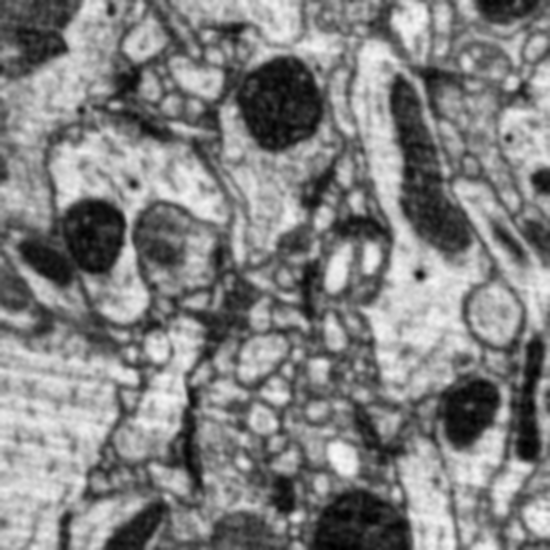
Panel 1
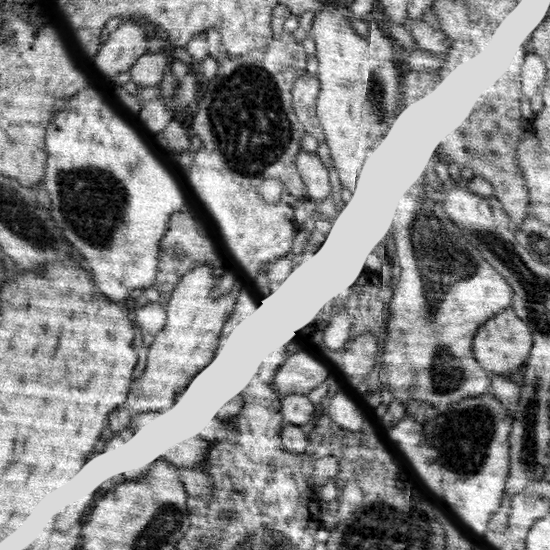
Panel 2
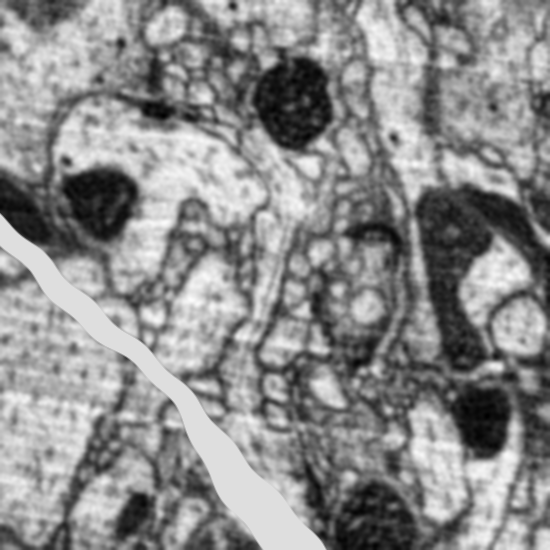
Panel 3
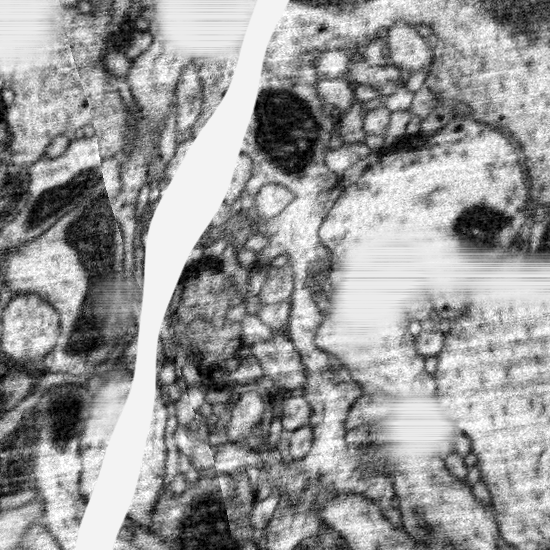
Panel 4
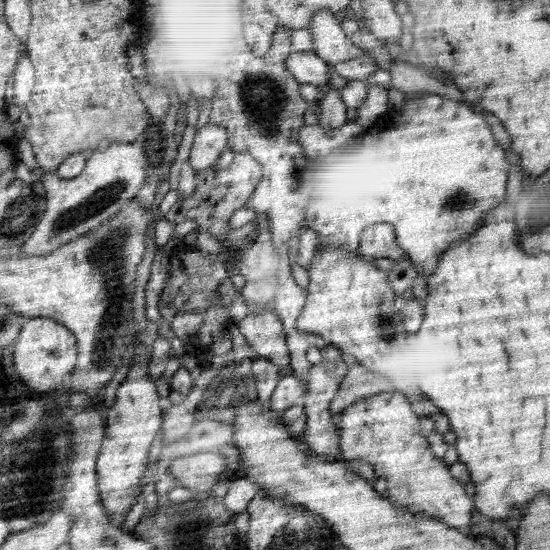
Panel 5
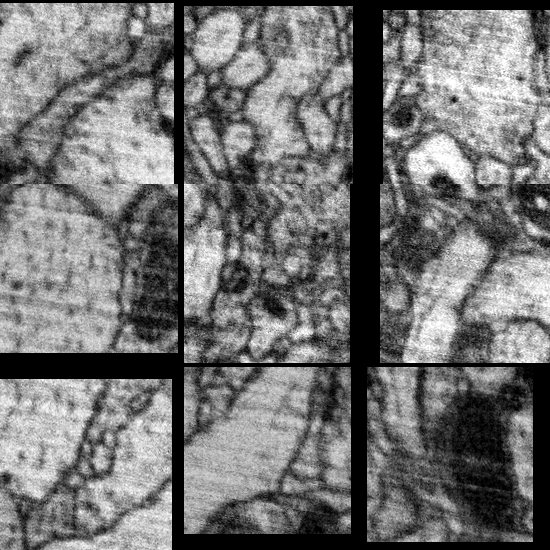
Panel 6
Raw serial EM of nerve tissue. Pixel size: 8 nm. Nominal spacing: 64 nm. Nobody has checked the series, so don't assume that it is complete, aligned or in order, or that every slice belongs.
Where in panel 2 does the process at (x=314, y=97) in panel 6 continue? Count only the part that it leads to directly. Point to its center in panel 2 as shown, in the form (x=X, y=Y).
(x=316, y=174)

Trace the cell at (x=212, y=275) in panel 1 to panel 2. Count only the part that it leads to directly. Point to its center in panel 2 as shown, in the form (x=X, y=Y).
(x=186, y=249)

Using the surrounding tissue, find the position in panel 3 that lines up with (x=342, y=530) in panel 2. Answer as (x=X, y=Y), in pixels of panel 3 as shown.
(x=339, y=507)

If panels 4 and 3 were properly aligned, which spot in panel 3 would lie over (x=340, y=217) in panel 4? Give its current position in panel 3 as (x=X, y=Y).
(x=246, y=178)

